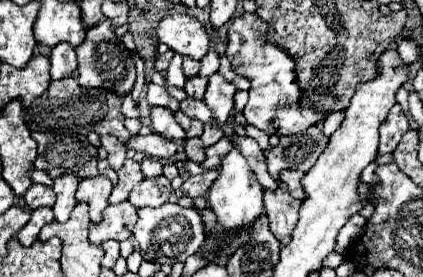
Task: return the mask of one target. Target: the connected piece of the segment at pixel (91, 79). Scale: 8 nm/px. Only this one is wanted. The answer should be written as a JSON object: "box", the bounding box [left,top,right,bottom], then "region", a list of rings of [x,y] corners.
{"box":[75,18,137,96],"region":[[[103,18],[97,26],[89,28],[85,42],[81,46],[77,46],[75,50],[77,50],[77,60],[79,60],[79,68],[77,68],[79,86],[83,86],[83,88],[105,88],[105,90],[113,90],[119,96],[127,96],[133,90],[135,76],[137,76],[135,64],[133,64],[133,54],[117,38],[109,20]]]}

